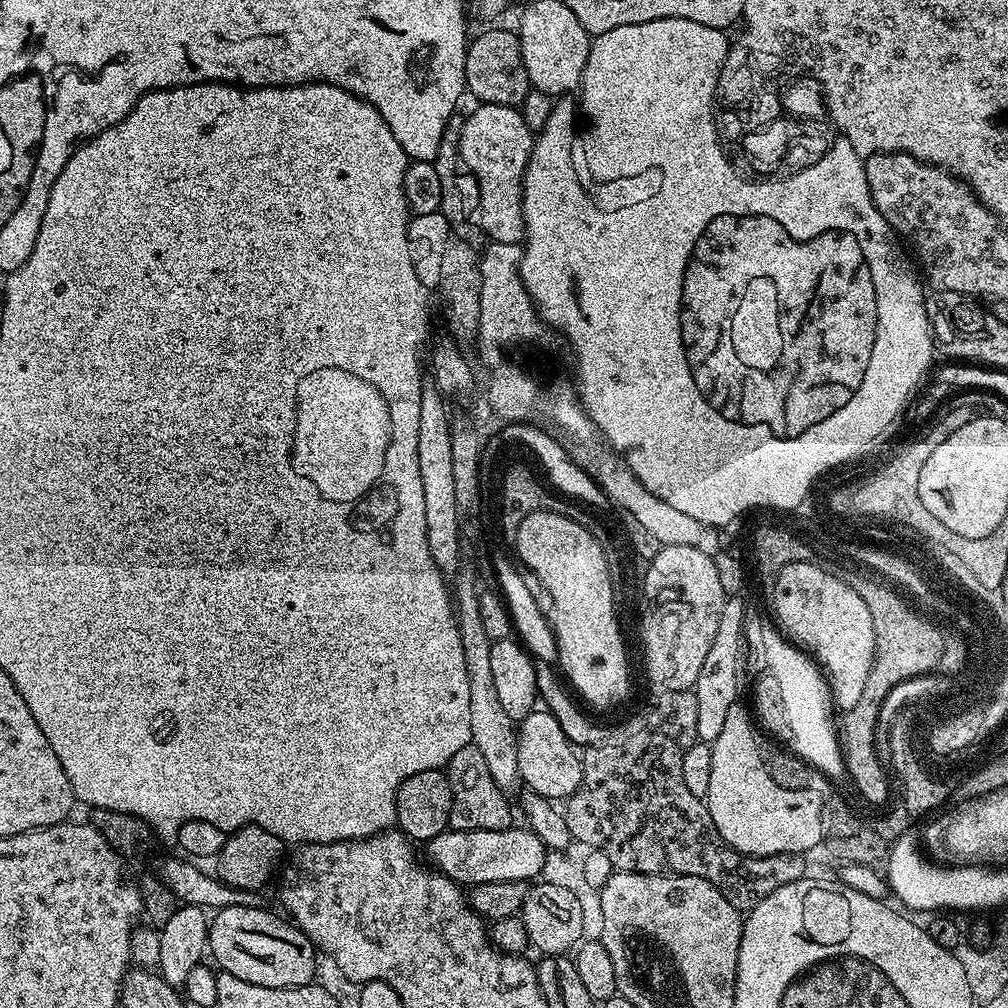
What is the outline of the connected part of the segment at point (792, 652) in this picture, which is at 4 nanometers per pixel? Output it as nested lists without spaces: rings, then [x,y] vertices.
[[[751,615],[746,631],[751,641],[756,642],[762,654],[762,668],[756,682],[756,708],[757,715],[761,716],[763,727],[780,741],[789,751],[799,756],[805,763],[812,765],[817,771],[824,773],[831,782],[844,782],[847,777],[844,755],[840,751],[839,735],[835,721],[832,722],[834,713],[834,697],[831,685],[819,665],[807,656],[805,651],[799,649],[791,641],[788,641],[783,633],[775,626],[775,623],[767,615]]]

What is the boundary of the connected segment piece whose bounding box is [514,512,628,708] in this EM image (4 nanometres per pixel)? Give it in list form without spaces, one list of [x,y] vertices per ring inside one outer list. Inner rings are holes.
[[[535,512],[522,518],[514,540],[521,562],[544,583],[552,599],[550,621],[556,634],[558,664],[567,683],[578,696],[580,691],[581,701],[589,700],[604,708],[628,692],[628,652],[626,642],[616,636],[616,624],[612,624],[612,599],[608,592],[608,572],[604,572],[604,556],[592,544],[589,532],[562,514]]]

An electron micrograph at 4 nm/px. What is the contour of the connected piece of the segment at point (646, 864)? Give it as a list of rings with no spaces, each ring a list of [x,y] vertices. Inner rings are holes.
[[[695,691],[664,692],[653,708],[637,714],[633,720],[619,725],[613,743],[583,749],[582,778],[578,790],[567,797],[563,805],[564,821],[573,841],[584,848],[606,854],[608,862],[618,872],[650,872],[673,876],[697,876],[708,880],[742,914],[752,911],[766,894],[774,894],[778,886],[805,879],[806,862],[798,852],[783,852],[773,856],[745,856],[724,843],[722,834],[710,818],[707,803],[686,790],[682,782],[682,758],[690,746],[697,743],[698,702]]]

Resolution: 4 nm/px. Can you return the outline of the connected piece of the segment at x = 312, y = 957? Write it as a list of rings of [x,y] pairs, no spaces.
[[[242,905],[219,909],[211,917],[208,930],[207,947],[210,949],[210,956],[212,954],[213,958],[220,963],[219,967],[223,971],[234,974],[234,978],[242,978],[258,986],[297,988],[303,984],[313,983],[315,976],[312,975],[316,972],[317,949],[295,924],[289,922],[283,915],[280,916],[275,916],[268,908],[250,909]]]

